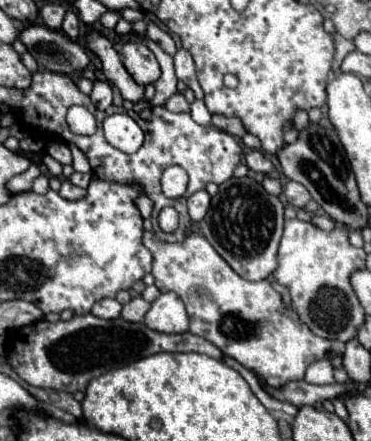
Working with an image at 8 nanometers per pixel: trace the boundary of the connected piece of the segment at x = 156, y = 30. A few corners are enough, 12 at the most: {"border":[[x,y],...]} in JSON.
{"border":[[148,23],[146,37],[168,55],[176,53],[174,39],[156,23]]}

